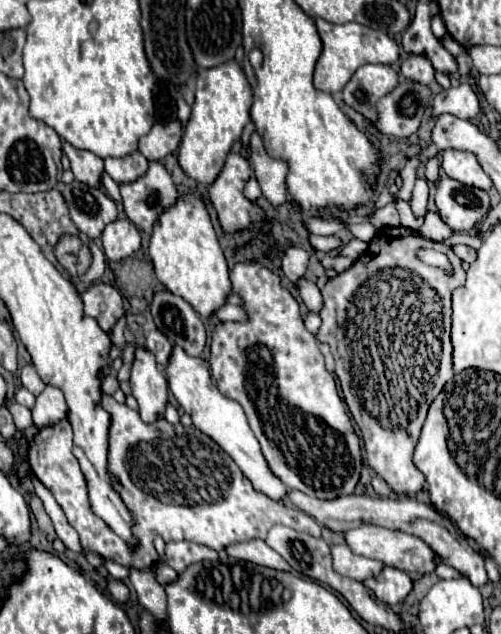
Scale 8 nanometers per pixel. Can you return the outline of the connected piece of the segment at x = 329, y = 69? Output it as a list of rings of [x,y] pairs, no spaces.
[[[315,19],[323,51],[317,59],[315,73],[313,73],[313,85],[325,93],[337,93],[345,87],[345,83],[351,79],[351,75],[363,65],[363,63],[383,63],[393,65],[399,59],[399,45],[387,37],[387,33],[369,29],[359,23],[343,23],[333,25],[323,19]]]

